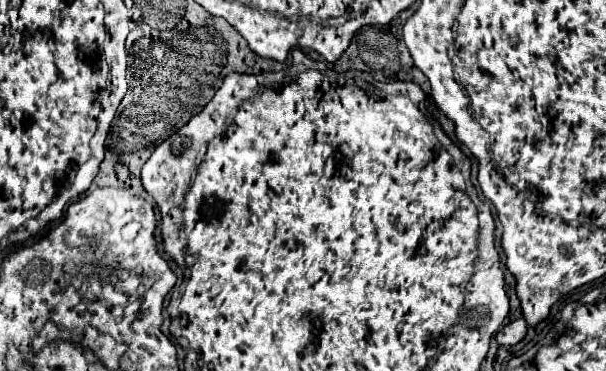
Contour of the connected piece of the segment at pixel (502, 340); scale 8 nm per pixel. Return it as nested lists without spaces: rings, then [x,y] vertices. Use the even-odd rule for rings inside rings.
[[[518,318],[518,320],[502,326],[502,328],[496,332],[496,342],[498,342],[500,346],[514,346],[514,344],[518,344],[518,342],[524,338],[526,330],[528,330],[526,322],[522,322],[522,318]]]

